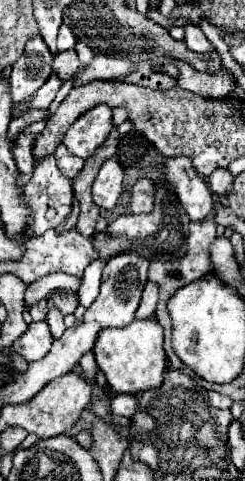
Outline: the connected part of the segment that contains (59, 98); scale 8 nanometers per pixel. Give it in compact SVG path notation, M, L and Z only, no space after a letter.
M71 77L71 79L69 79L69 81L66 81L61 86L59 91L57 92L57 95L56 95L54 101L49 106L49 115L53 115L53 111L55 111L55 109L57 109L57 107L59 107L61 102L67 97L67 95L71 91L71 89L72 89L72 79L73 79L73 77Z

